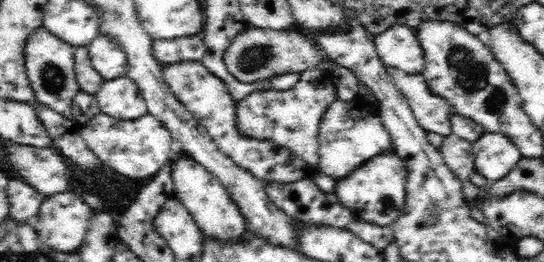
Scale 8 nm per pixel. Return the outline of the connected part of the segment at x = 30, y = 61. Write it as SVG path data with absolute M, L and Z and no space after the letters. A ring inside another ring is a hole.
M42 26L29 35L25 45L25 69L35 90L37 102L56 110L65 117L73 117L74 97L80 92L79 84L74 73L75 49L59 37L53 36Z

